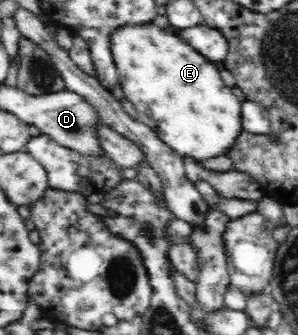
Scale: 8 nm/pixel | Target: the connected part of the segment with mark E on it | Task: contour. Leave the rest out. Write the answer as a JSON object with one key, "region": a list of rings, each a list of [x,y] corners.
{"region":[[[123,21],[110,28],[107,39],[109,39],[109,53],[113,59],[121,88],[125,93],[126,99],[134,105],[137,113],[139,113],[137,120],[151,127],[161,140],[179,151],[186,159],[192,158],[192,160],[195,160],[196,158],[205,158],[218,154],[223,156],[224,150],[232,143],[232,140],[236,138],[237,133],[241,132],[242,128],[241,123],[239,123],[241,103],[239,98],[231,93],[231,87],[227,86],[221,79],[221,74],[219,73],[221,66],[205,57],[201,52],[198,52],[188,40],[180,36],[177,29],[173,27],[161,28],[159,24],[155,24],[153,21]]]}

